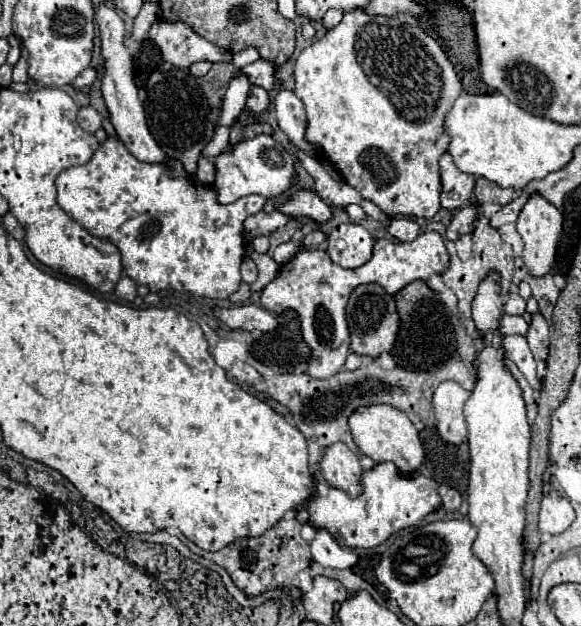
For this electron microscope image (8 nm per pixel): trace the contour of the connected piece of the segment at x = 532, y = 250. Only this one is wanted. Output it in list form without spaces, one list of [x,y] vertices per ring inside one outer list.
[[[533,192],[519,218],[517,218],[517,232],[521,234],[523,242],[525,242],[525,250],[523,250],[523,260],[527,270],[533,276],[545,276],[553,270],[555,264],[555,252],[557,252],[557,242],[559,242],[559,234],[563,230],[563,216],[559,212],[557,206],[553,206],[549,200],[545,200],[539,192]]]

